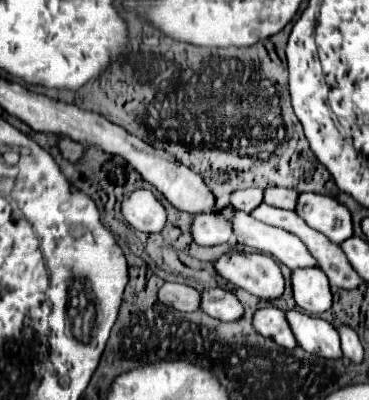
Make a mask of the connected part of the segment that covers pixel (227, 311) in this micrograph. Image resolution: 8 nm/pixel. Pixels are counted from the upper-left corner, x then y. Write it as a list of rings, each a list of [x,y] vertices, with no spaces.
[[[223,288],[201,292],[201,312],[203,310],[217,320],[237,320],[243,316],[243,306],[239,304],[239,300]]]

